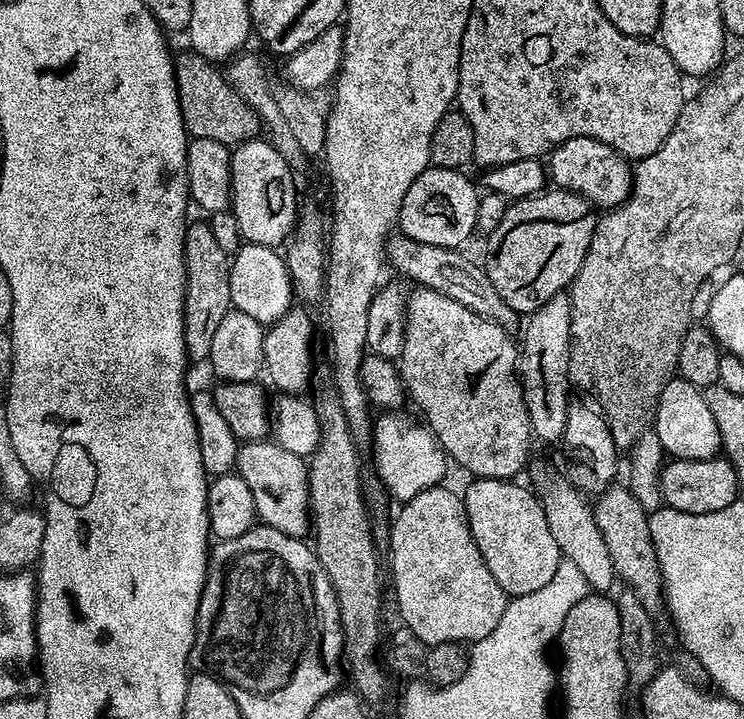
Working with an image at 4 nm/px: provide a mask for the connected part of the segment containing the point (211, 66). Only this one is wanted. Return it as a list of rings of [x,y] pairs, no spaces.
[[[185,50],[180,57],[175,57],[174,67],[176,88],[180,91],[180,112],[184,115],[184,129],[189,137],[213,139],[227,146],[239,146],[261,135],[261,115],[237,92],[213,61],[197,52]]]

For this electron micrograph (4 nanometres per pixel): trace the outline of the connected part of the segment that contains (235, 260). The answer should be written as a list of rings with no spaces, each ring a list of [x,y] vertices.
[[[241,243],[231,257],[228,273],[232,308],[242,314],[250,314],[250,318],[258,323],[265,326],[273,324],[294,306],[294,289],[292,276],[288,272],[288,262],[277,249],[261,244]]]

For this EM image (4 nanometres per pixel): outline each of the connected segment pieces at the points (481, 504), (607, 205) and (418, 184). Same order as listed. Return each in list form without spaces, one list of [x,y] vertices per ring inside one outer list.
[[[476,478],[468,489],[463,489],[464,509],[470,522],[470,530],[490,574],[494,574],[494,582],[502,586],[509,597],[530,594],[534,590],[542,590],[550,578],[554,578],[554,570],[558,570],[562,553],[550,526],[546,522],[546,514],[541,501],[531,487],[523,488],[511,479],[486,480]]]
[[[579,136],[559,144],[547,157],[546,172],[555,187],[578,193],[597,209],[604,208],[600,210],[618,208],[632,195],[633,165],[616,148],[594,138]]]
[[[429,166],[425,172],[418,174],[406,190],[406,198],[400,207],[400,219],[398,228],[403,235],[414,238],[422,243],[429,243],[432,246],[442,246],[459,249],[476,232],[476,219],[478,218],[478,202],[481,193],[464,177],[463,171],[455,168],[438,168]]]

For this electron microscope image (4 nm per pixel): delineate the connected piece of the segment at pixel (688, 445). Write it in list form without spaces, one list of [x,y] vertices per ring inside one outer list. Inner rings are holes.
[[[681,378],[669,379],[668,385],[662,390],[659,400],[654,409],[654,421],[656,420],[656,440],[661,444],[669,457],[678,460],[714,460],[721,455],[720,431],[718,422],[714,422],[714,414],[706,402],[703,391],[699,387]]]

